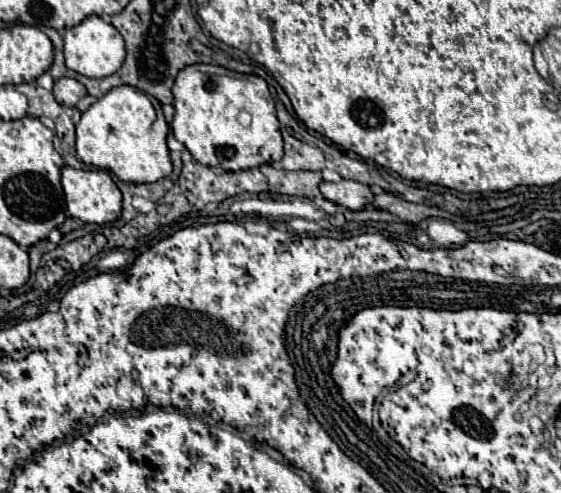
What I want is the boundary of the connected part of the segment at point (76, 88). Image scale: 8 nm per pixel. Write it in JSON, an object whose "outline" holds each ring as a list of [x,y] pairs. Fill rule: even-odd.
{"outline":[[[61,77],[61,79],[57,79],[55,85],[53,85],[53,95],[55,95],[55,99],[57,99],[61,105],[73,107],[73,105],[77,105],[77,101],[79,101],[81,97],[87,95],[87,89],[85,89],[85,85],[81,85],[77,79]]]}

